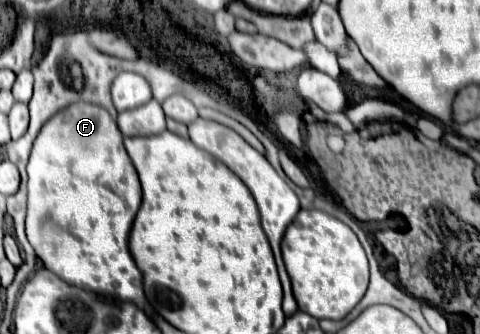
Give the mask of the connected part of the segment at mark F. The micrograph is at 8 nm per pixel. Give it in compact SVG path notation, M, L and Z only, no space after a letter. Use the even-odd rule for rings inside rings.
M78 102L78 104L70 104L68 108L60 110L58 114L54 114L40 130L40 134L36 136L34 140L34 146L32 146L32 154L30 154L30 162L28 162L28 216L26 216L26 236L28 236L28 242L32 244L36 256L42 260L44 268L48 268L50 272L54 272L58 278L62 278L64 282L68 282L70 286L78 286L82 290L88 290L88 292L96 292L100 296L112 296L112 298L118 298L124 302L134 302L138 308L142 308L150 318L156 314L152 310L152 306L148 304L146 296L144 296L144 284L142 284L142 272L138 270L130 250L128 250L128 234L130 234L130 228L132 228L132 222L134 222L134 216L140 208L140 200L142 200L142 190L140 190L140 182L138 182L138 174L136 174L136 168L132 166L126 150L124 150L124 144L122 144L122 134L116 126L116 122L110 118L110 114L96 106L96 104L86 104L86 102Z

